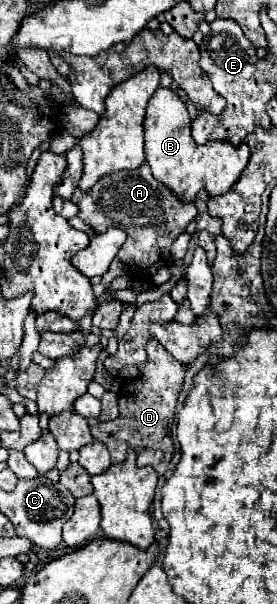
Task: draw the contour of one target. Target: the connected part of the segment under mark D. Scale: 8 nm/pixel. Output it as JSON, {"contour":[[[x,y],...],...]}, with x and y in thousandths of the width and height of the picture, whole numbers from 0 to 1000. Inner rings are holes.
{"contour":[[[556,560],[534,563],[527,579],[534,579],[534,599],[505,606],[505,626],[433,642],[433,652],[426,652],[433,689],[375,702],[332,705],[332,722],[383,735],[412,768],[448,765],[462,755],[462,745],[484,745],[498,755],[498,772],[542,768],[578,788],[592,788],[628,755],[628,732],[614,725],[614,709],[635,685],[643,652],[657,649],[657,629],[664,629],[671,609],[643,596],[628,596],[592,579],[592,573],[570,570]]]}

